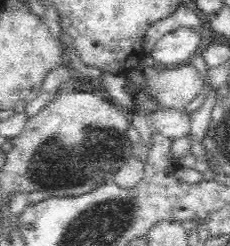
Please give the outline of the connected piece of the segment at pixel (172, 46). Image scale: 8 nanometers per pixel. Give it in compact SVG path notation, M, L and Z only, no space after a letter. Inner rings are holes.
M179 27L155 43L155 48L151 51L153 61L161 66L188 64L199 54L201 41L199 29Z

